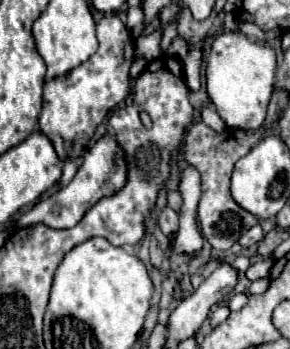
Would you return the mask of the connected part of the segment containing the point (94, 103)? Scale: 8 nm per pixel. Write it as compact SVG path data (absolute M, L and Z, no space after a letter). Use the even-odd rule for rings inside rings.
M102 16L96 24L100 48L78 68L44 84L44 106L40 114L40 130L52 140L58 156L68 160L84 150L100 122L130 94L130 64L134 60L134 40L124 22L116 16Z

